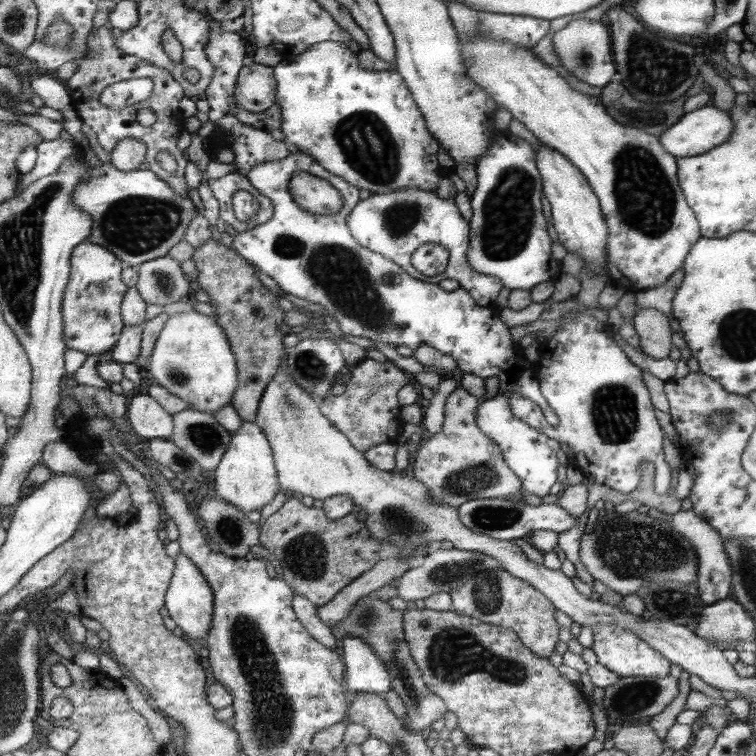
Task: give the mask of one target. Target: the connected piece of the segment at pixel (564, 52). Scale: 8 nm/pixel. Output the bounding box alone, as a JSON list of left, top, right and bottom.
[553,18,617,90]

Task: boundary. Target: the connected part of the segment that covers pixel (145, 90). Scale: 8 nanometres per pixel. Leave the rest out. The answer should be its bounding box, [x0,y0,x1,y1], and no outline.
[101,78,155,108]

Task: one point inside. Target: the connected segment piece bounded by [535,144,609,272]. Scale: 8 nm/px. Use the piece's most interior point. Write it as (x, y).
(578, 219)

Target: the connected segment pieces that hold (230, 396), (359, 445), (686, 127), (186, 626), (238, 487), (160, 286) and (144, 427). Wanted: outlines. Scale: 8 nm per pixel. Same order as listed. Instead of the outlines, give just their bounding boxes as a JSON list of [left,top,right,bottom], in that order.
[[147,310,239,416],[321,360,407,452],[661,106,735,158],[167,552,215,638],[215,422,279,514],[137,256,191,306],[127,394,175,440]]

